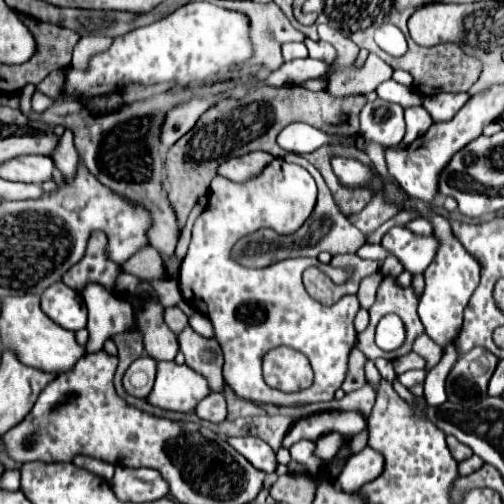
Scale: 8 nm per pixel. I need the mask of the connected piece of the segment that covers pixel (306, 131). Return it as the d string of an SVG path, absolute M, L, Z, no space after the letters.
M290 123L278 135L278 145L290 153L306 155L324 145L326 141L342 141L340 137L326 137L326 133L306 125L306 123Z

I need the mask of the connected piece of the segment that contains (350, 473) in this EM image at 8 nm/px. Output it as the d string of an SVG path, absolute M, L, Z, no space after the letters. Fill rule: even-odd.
M364 447L360 453L352 455L346 461L346 467L338 475L336 483L340 485L342 491L354 493L362 485L374 481L378 477L378 473L382 473L382 469L384 469L382 455L378 451L374 451L374 449L370 449L370 447Z

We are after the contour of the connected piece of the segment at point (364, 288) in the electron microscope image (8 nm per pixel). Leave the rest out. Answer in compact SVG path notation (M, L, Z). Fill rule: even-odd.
M378 271L377 273L366 277L361 281L356 295L358 295L360 305L362 305L364 309L370 309L370 307L374 305L376 301L376 293L382 279L383 275L380 271Z

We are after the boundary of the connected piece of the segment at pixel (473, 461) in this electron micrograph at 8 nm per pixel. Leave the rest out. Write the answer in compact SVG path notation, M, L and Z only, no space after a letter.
M472 455L470 459L466 459L458 465L458 471L460 471L460 475L470 475L470 473L478 471L482 465L484 465L484 461L478 455Z

